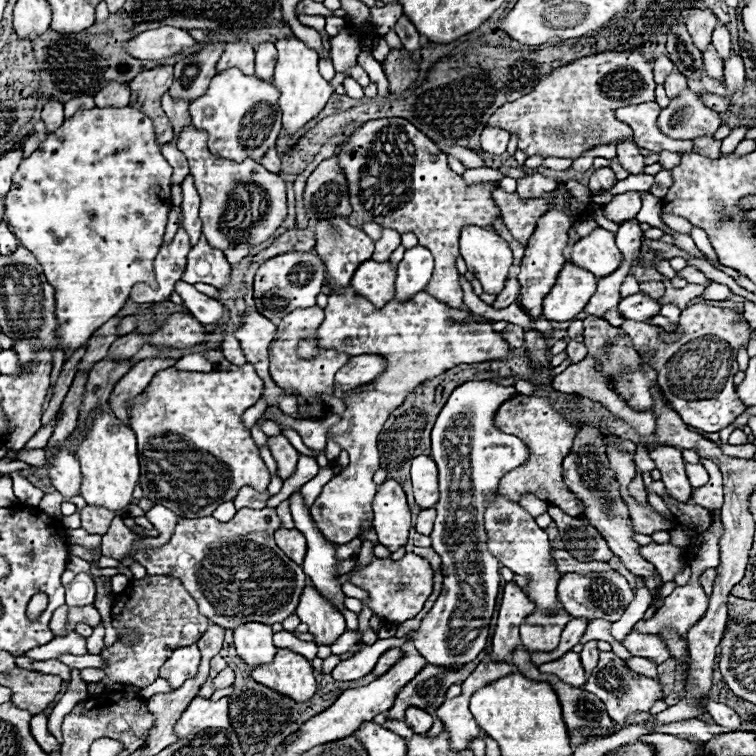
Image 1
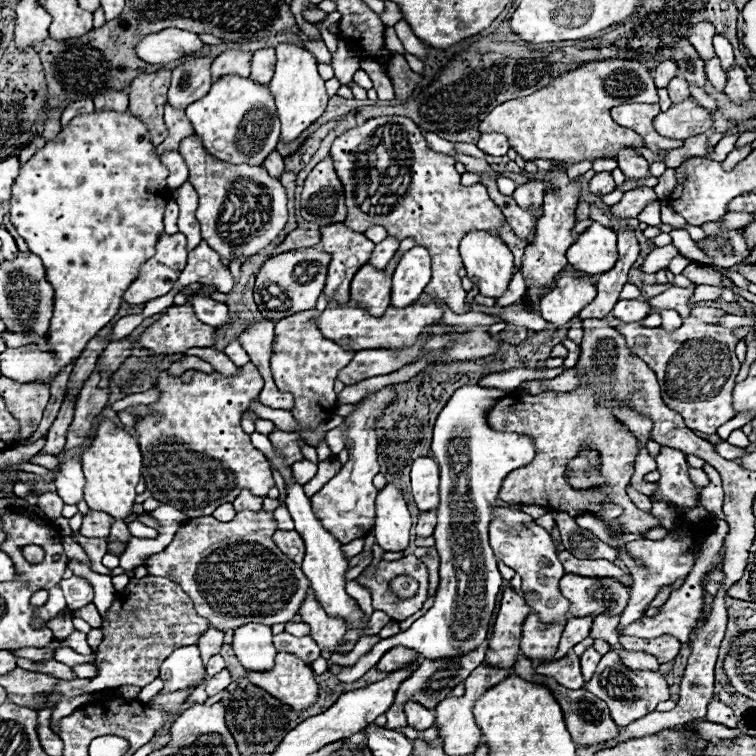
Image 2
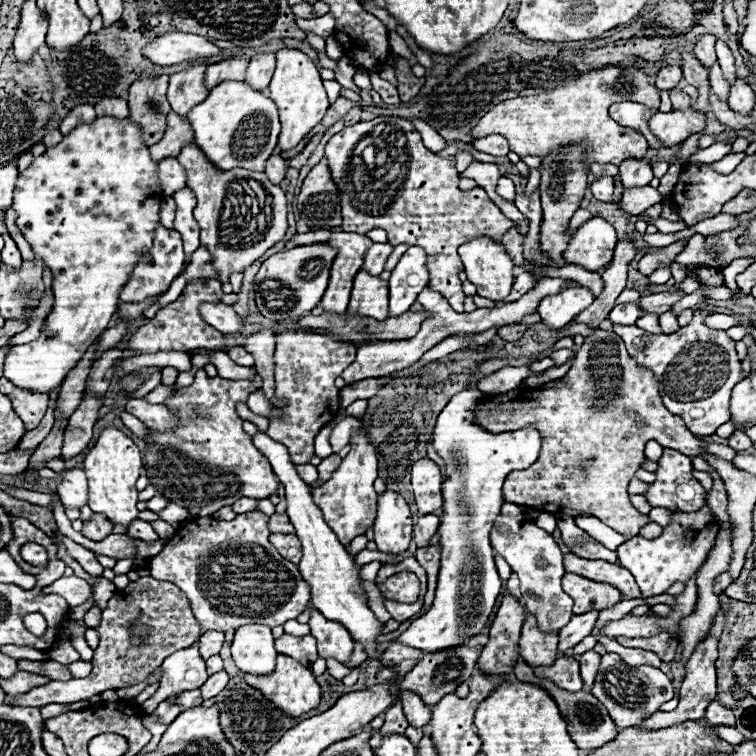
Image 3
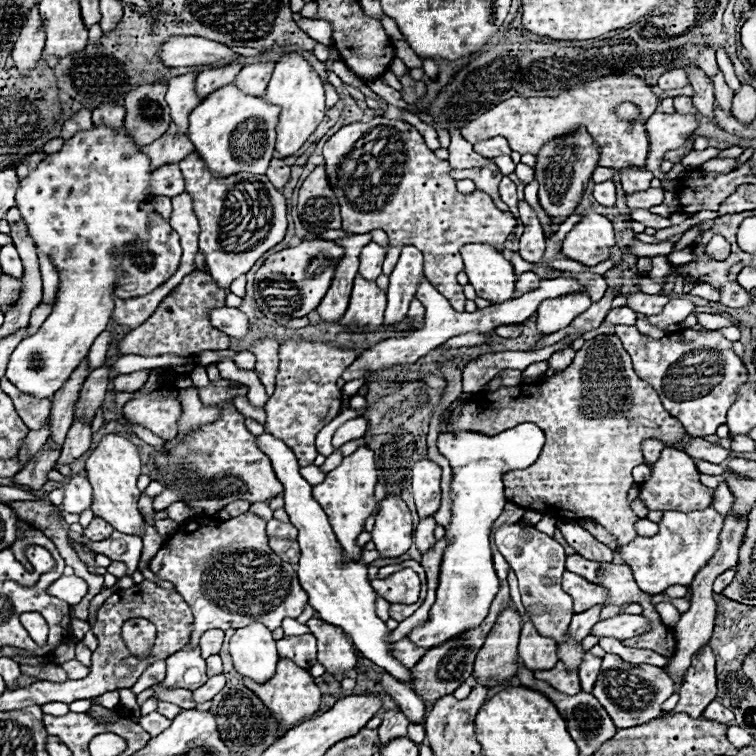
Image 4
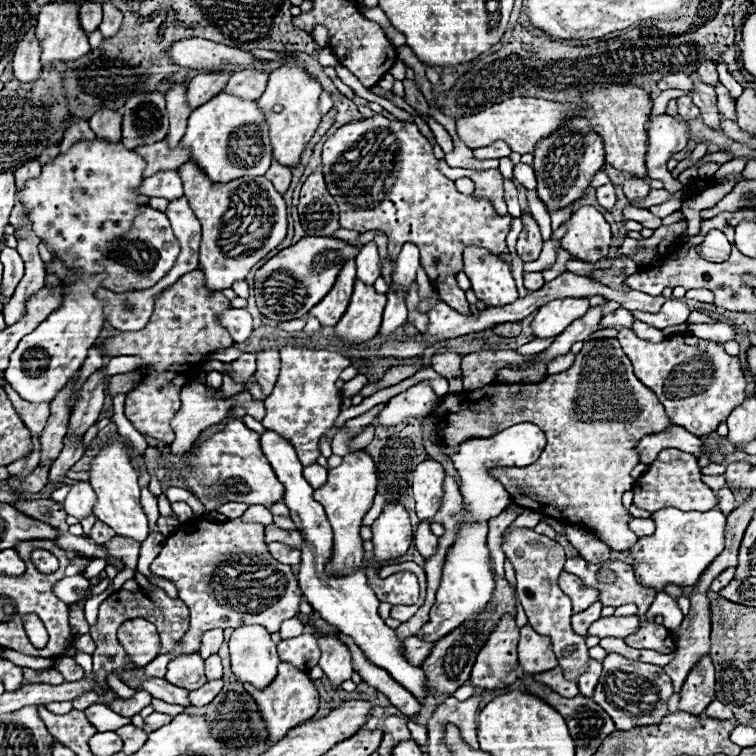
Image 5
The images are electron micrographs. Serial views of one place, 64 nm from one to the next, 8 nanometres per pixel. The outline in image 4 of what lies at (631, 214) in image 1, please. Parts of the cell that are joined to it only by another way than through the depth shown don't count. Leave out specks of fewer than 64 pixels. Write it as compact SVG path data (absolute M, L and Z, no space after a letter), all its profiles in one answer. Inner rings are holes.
M648 188L644 192L634 192L634 194L626 194L626 202L630 210L638 210L638 208L652 208L662 204L664 200L664 190L662 188Z

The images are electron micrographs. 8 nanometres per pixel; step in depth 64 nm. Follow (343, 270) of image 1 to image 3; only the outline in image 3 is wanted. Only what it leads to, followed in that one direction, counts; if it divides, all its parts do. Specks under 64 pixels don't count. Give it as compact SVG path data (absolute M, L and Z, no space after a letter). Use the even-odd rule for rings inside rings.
M330 230L330 238L326 240L328 246L336 248L338 254L330 268L330 282L322 296L322 306L326 312L344 312L350 300L352 280L364 264L364 256L372 246L372 240L364 234L344 232L344 230Z

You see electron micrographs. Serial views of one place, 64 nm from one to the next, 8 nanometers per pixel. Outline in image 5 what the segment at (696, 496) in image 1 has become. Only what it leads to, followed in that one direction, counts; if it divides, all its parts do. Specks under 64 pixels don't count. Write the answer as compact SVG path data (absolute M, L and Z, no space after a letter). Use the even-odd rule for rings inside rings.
M728 486L720 488L716 496L718 496L718 510L722 514L730 514L736 508L736 498L734 498L734 494L732 494L732 490Z

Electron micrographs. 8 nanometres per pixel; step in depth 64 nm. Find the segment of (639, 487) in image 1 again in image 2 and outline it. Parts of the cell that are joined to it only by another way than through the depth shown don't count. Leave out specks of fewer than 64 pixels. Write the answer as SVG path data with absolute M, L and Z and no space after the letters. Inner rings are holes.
M631 485L627 487L627 494L632 502L641 510L650 511L652 508L652 502L649 497L637 492Z

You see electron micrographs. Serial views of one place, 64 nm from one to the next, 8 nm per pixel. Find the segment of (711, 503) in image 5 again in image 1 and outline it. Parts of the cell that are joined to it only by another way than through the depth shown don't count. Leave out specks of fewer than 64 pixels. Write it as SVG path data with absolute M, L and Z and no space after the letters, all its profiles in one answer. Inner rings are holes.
M656 444L650 452L650 458L654 460L656 468L662 474L662 482L672 498L678 502L688 502L692 494L692 486L688 484L688 478L684 474L684 458L678 448L674 446L660 446Z

